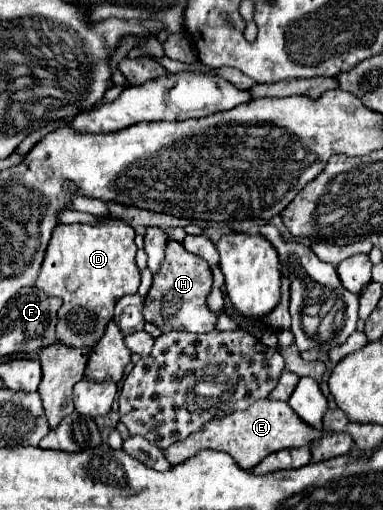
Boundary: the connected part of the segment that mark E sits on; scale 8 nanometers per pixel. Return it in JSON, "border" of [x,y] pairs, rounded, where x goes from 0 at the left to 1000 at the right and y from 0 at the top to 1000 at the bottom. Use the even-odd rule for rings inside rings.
{"border":[[[676,782],[640,806],[614,806],[603,814],[546,825],[525,845],[493,853],[483,865],[446,873],[431,884],[431,896],[446,912],[467,912],[499,900],[525,880],[567,880],[598,888],[629,920],[661,920],[681,900],[692,900],[713,884],[728,884],[739,876],[791,876],[812,865],[828,865],[838,853],[843,845],[828,845],[822,837],[786,825],[786,818],[749,790]]]}

